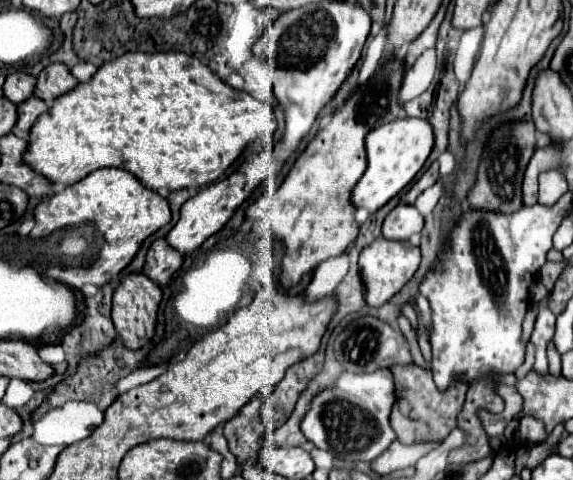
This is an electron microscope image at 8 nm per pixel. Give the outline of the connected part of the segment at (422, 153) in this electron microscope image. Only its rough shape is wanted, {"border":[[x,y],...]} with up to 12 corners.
{"border":[[396,119],[366,135],[352,205],[378,211],[416,177],[432,125]]}

